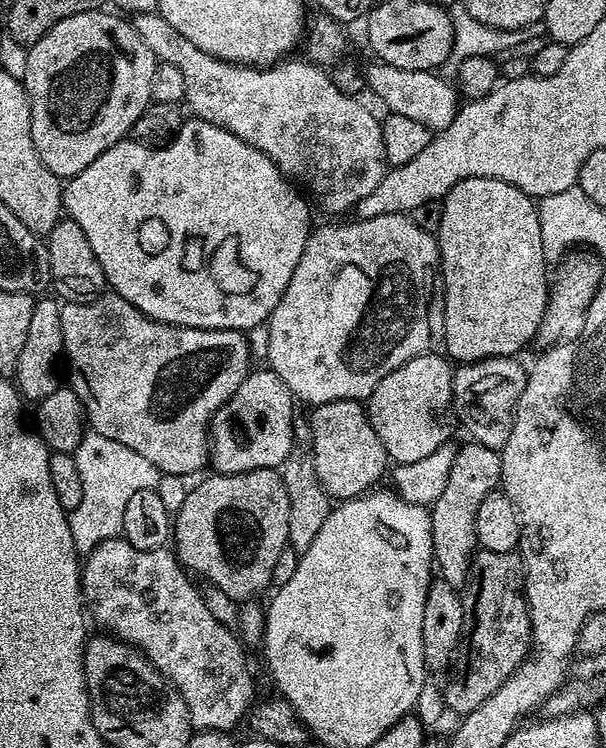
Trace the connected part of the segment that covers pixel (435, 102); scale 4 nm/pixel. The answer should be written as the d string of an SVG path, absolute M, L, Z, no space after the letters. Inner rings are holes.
M376 60L368 68L365 67L364 73L365 83L369 91L371 92L372 90L380 98L390 114L401 114L404 118L413 119L414 122L419 122L426 126L431 132L445 129L456 117L460 105L459 93L451 81L446 82L435 71L399 70L396 66L390 66L388 63Z

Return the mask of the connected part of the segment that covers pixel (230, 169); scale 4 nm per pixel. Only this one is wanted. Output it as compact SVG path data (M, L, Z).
M195 118L185 119L175 139L163 146L139 144L131 138L118 141L114 146L110 146L110 150L98 154L98 158L94 158L94 162L90 162L90 166L86 166L82 174L71 177L63 185L62 191L63 211L67 219L82 226L82 234L86 234L91 248L94 249L94 258L98 258L98 266L102 266L107 287L115 295L138 306L138 310L142 310L142 314L152 320L183 328L238 330L247 333L248 328L256 328L259 324L261 327L271 316L274 306L278 306L286 286L290 286L294 266L298 266L298 258L302 258L302 250L306 248L308 233L314 227L312 216L308 213L309 201L302 195L301 189L281 174L278 165L266 154L262 154L262 150L250 146L222 126L214 126L210 122Z

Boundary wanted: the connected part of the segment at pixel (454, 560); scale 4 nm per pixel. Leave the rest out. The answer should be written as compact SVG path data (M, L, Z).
M475 442L460 444L456 449L454 466L450 466L450 479L442 494L430 506L432 513L432 558L439 579L450 587L459 589L467 585L468 573L472 570L472 559L476 557L476 526L478 510L486 494L497 491L502 462L497 449Z

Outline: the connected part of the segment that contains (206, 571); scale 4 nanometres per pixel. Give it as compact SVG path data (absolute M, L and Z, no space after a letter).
M263 468L262 470L250 470L242 474L211 474L200 485L189 487L185 501L180 509L174 514L174 551L180 559L180 563L184 565L189 573L201 576L202 581L209 585L217 587L223 593L228 594L235 602L248 602L263 590L264 587L269 587L272 584L272 571L275 564L278 562L278 557L281 556L282 550L289 547L287 530L289 529L289 509L290 501L286 494L286 486L283 485L281 473L275 468Z

